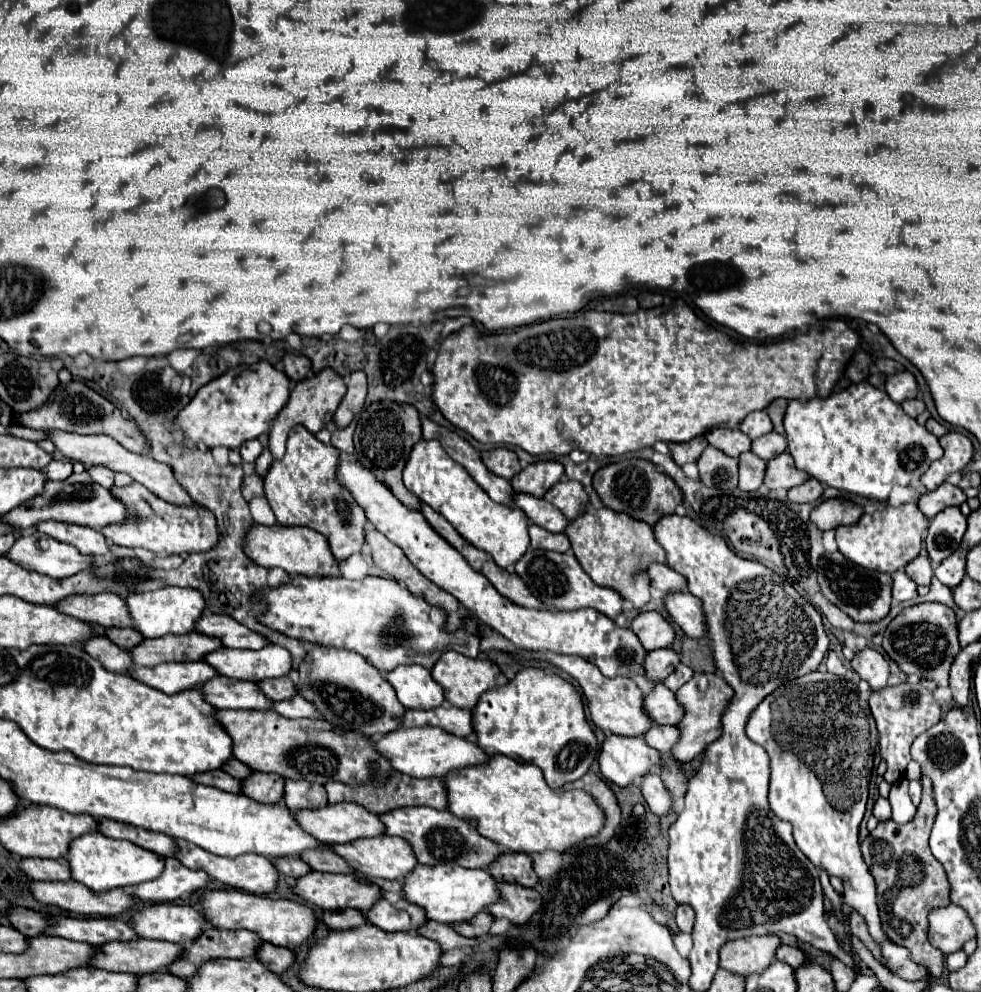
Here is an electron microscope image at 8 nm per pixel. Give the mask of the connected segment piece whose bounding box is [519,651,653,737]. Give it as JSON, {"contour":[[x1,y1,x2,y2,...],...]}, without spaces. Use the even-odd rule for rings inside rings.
{"contour":[[539,651,539,653,519,653,525,659,547,659,567,671,571,677,575,677,589,701,589,711,593,723,603,729,607,735,623,735,623,737,641,737,643,731,647,731,653,723,647,719,647,711,643,711,643,693,637,687,637,683,629,677,615,677,609,679,601,675,599,667,593,663,581,659,581,657,571,657,571,655,555,655,551,651]]}

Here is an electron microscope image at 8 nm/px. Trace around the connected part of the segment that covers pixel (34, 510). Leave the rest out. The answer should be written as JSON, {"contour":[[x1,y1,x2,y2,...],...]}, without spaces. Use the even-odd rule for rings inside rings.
{"contour":[[73,473,65,481,49,481,41,495,23,503,23,507,15,507,15,511,9,511,1,519,5,519,5,523,9,523,17,529,35,527,39,521,49,521,49,519,75,523,75,525,87,525,93,529,103,529,107,525,121,523,127,519,137,519,137,517,131,515,127,511,127,507,123,507,123,503,119,503,119,499,115,499,115,495,111,495,111,491,107,487,93,483,87,473,81,473,81,475]]}

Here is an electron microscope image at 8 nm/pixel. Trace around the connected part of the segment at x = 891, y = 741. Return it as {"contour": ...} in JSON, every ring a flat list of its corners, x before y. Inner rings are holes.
{"contour":[[901,683,895,687,885,687,881,691,873,691,869,697,869,707,875,717,877,729,879,729,879,747,881,747,881,757,887,761,887,771,885,771,885,781,897,783,905,775,905,767,909,763,909,747,911,741,927,731,933,723,939,721,941,709,939,703,933,699,931,689,921,685,921,683]]}

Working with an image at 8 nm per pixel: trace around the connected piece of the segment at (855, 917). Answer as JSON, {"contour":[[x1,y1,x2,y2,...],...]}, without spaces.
{"contour":[[851,913,849,915,849,927,851,927,851,931,853,931,853,935,857,935,867,947,869,947,869,951,875,955,875,959,879,959,881,957,881,953,879,953,879,947,877,947,877,943,871,939,871,935,867,933,867,927,865,927,865,921,863,921,863,917,859,917,859,913]]}

